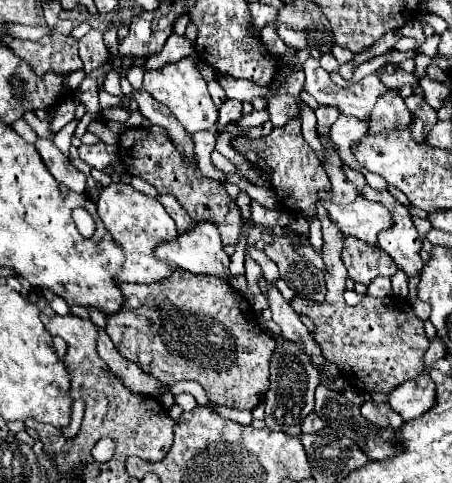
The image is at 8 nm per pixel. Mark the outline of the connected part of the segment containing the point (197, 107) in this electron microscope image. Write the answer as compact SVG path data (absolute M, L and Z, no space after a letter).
M184 57L178 63L166 65L164 69L146 71L144 73L144 91L150 93L156 101L164 103L172 111L172 115L184 125L184 129L188 133L212 129L214 123L218 121L218 107L212 103L210 93L206 89L206 81L198 73L196 63L190 57Z

